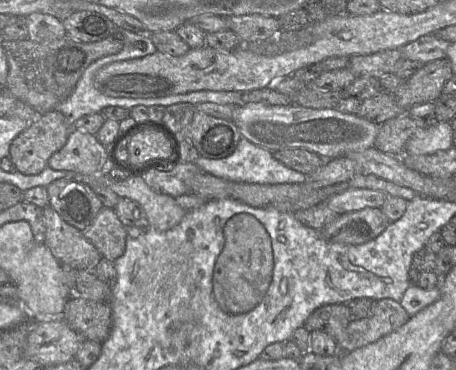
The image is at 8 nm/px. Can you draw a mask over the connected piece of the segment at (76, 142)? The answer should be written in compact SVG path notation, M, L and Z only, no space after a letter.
M72 128L66 144L50 157L48 167L75 174L106 171L106 147L96 135Z

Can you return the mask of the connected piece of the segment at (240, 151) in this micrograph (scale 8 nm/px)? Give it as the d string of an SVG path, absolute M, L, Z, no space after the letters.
M241 137L234 152L226 158L209 159L200 156L195 163L201 171L215 177L250 184L302 184L307 180L307 175L295 171L274 158L273 152L264 149Z

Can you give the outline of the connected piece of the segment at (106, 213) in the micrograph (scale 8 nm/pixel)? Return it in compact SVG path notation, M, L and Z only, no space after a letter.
M102 207L91 225L82 233L101 256L111 262L125 252L126 226L121 223L112 208Z

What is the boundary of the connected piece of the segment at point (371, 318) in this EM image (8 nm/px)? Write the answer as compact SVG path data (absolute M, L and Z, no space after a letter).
M385 298L374 301L372 313L359 320L351 320L340 339L341 352L350 352L375 342L404 325L410 318L401 303Z

